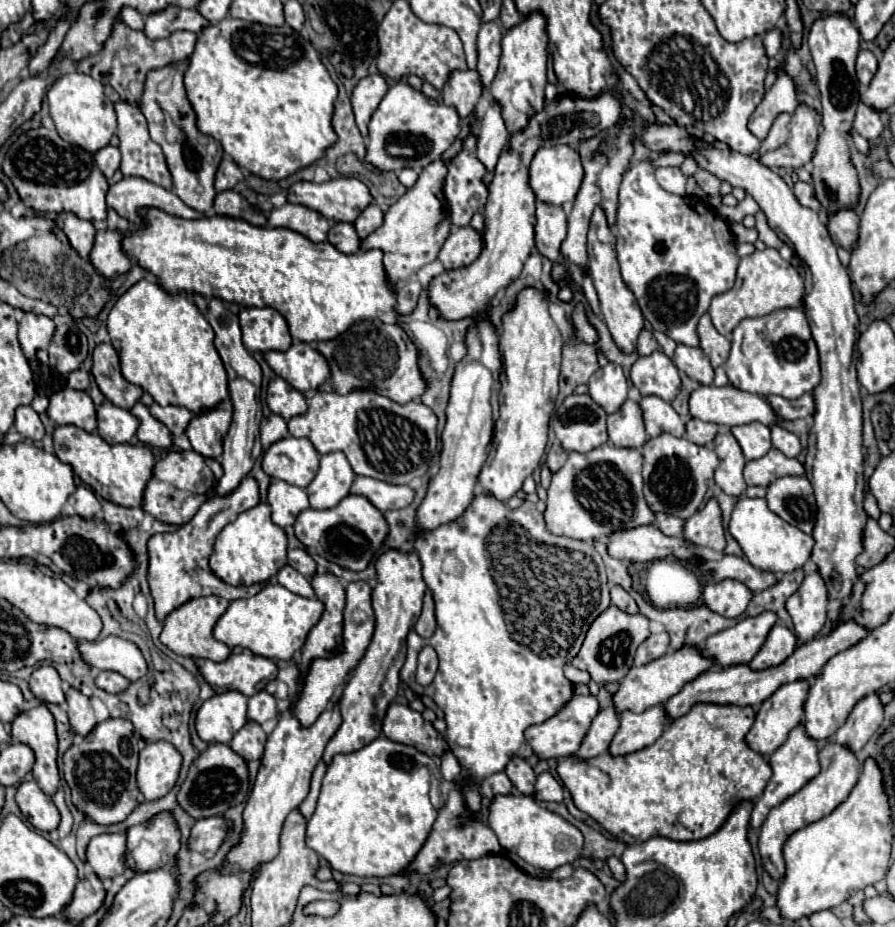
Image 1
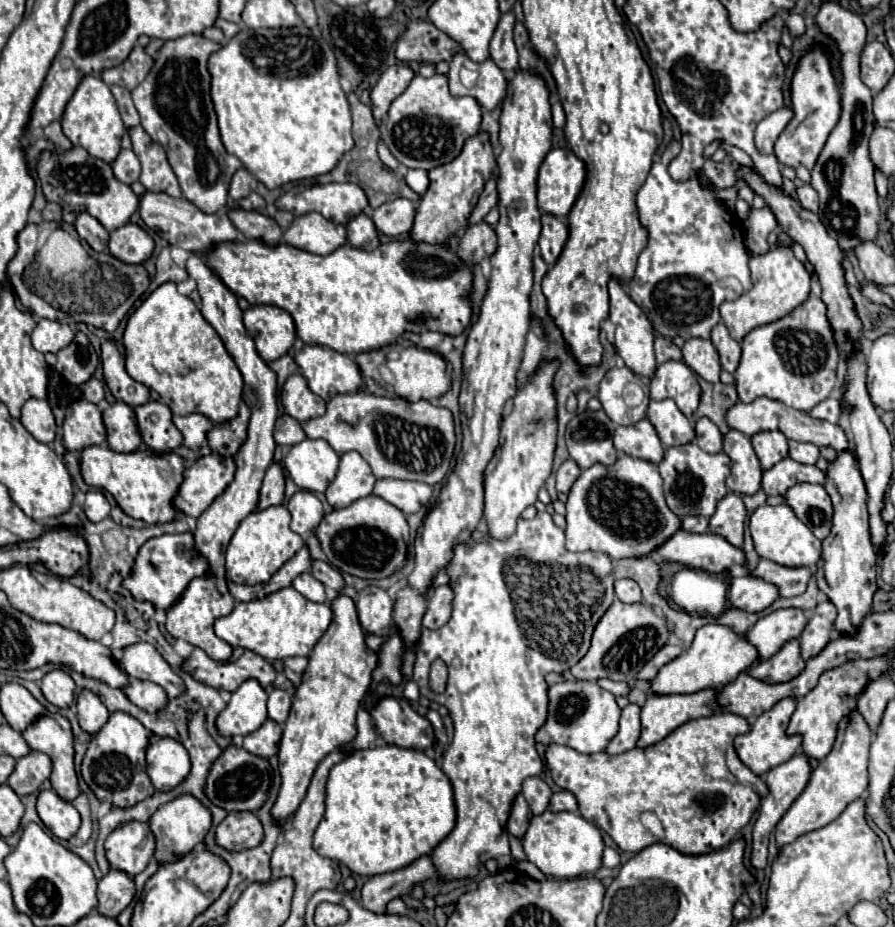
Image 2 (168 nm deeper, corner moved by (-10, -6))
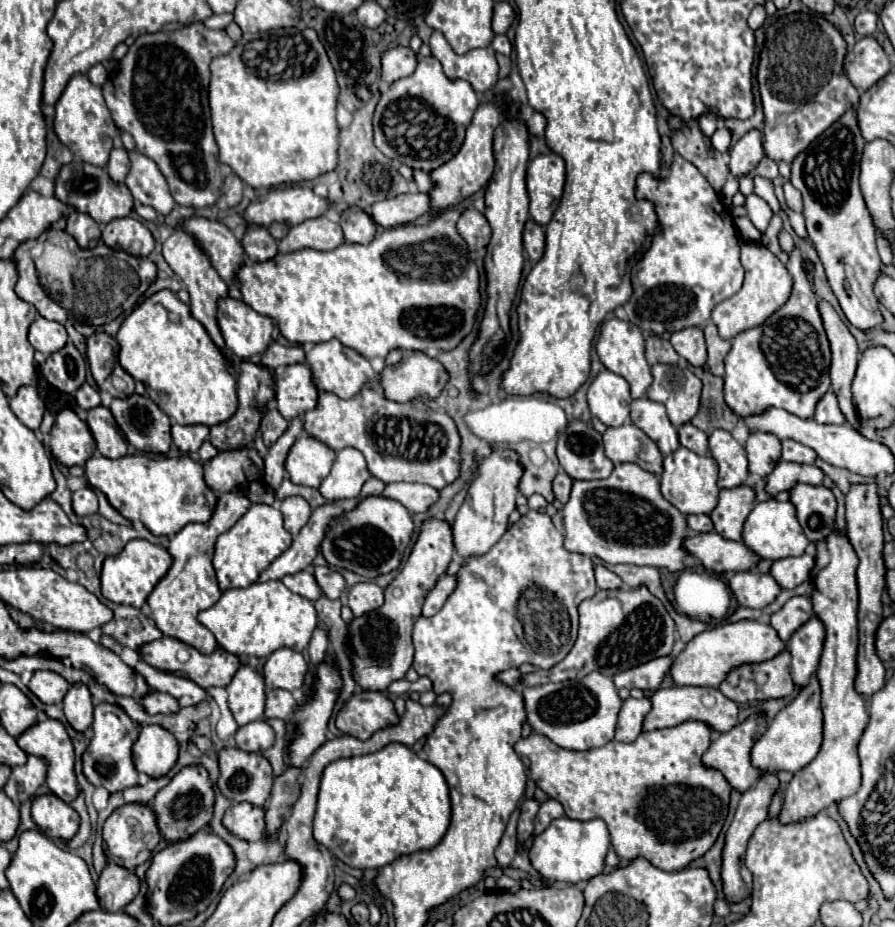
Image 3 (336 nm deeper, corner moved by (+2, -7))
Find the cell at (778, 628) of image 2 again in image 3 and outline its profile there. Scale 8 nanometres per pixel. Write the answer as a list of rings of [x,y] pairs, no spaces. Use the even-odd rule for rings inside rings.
[[[794,596],[792,600],[788,600],[784,604],[784,608],[776,614],[772,614],[770,618],[770,626],[776,628],[776,632],[780,632],[780,638],[784,642],[790,640],[790,636],[802,626],[806,624],[810,618],[814,616],[812,612],[812,602],[808,596]]]

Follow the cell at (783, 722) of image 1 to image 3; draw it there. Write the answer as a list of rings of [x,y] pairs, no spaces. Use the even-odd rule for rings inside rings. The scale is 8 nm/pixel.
[[[750,716],[748,720],[744,720],[742,724],[738,724],[736,728],[732,728],[730,732],[724,732],[720,736],[714,736],[708,750],[702,754],[702,766],[704,768],[712,768],[722,772],[722,776],[728,780],[728,784],[738,790],[738,792],[746,792],[748,788],[752,788],[758,780],[758,770],[752,768],[750,760],[748,760],[748,752],[752,750],[752,744],[766,732],[766,720],[762,716]]]

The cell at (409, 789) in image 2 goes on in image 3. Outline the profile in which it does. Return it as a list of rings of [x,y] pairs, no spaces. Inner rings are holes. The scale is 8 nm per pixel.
[[[388,744],[378,752],[340,758],[328,764],[328,768],[322,774],[318,792],[314,836],[316,842],[324,844],[344,864],[352,868],[360,870],[382,868],[404,854],[434,848],[448,830],[448,820],[450,820],[450,800],[442,772],[434,764],[422,760],[406,744]]]

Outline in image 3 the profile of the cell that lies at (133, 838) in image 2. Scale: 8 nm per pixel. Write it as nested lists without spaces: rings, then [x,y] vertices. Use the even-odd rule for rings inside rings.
[[[130,802],[130,804],[116,808],[108,816],[108,820],[104,822],[102,838],[104,838],[104,852],[106,852],[108,860],[132,870],[132,868],[144,864],[152,856],[152,850],[158,846],[162,834],[160,834],[158,818],[156,818],[152,806],[140,804],[140,802]]]

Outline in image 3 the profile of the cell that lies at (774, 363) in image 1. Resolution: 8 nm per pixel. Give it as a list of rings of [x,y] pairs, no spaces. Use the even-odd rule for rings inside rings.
[[[798,244],[790,252],[786,268],[794,278],[794,290],[788,302],[782,308],[778,308],[764,324],[744,330],[736,338],[732,338],[732,350],[726,356],[724,400],[730,406],[730,410],[742,418],[762,414],[768,408],[782,408],[800,418],[812,418],[816,404],[830,388],[830,346],[824,334],[820,312],[816,308],[816,294],[812,292],[812,286],[802,268],[802,256]]]

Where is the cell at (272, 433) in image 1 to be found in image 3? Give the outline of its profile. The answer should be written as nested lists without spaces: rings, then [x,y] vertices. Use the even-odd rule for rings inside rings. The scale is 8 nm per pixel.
[[[270,406],[266,412],[264,412],[264,418],[262,418],[262,424],[260,424],[260,432],[262,432],[262,438],[264,438],[264,444],[266,446],[272,446],[288,428],[288,420],[282,418],[282,414]]]

